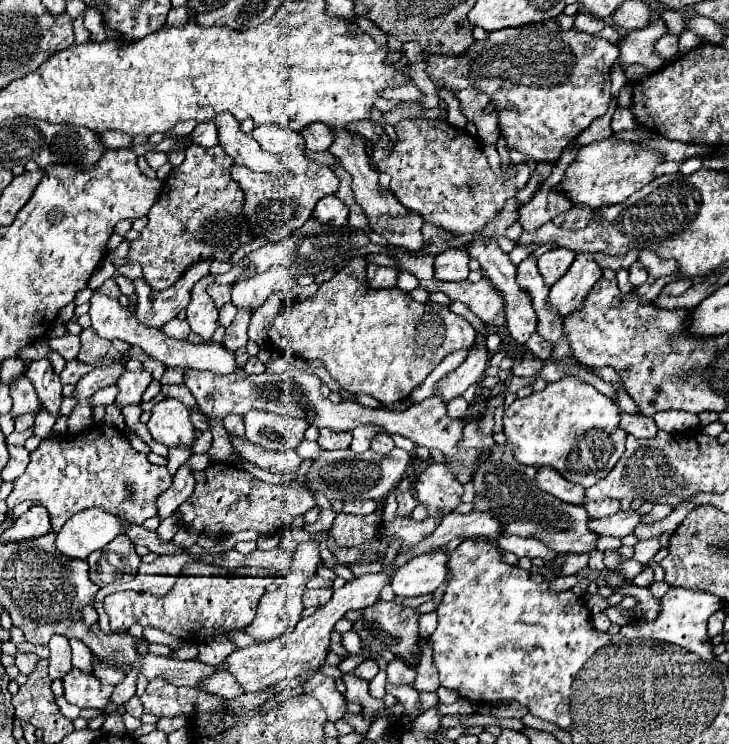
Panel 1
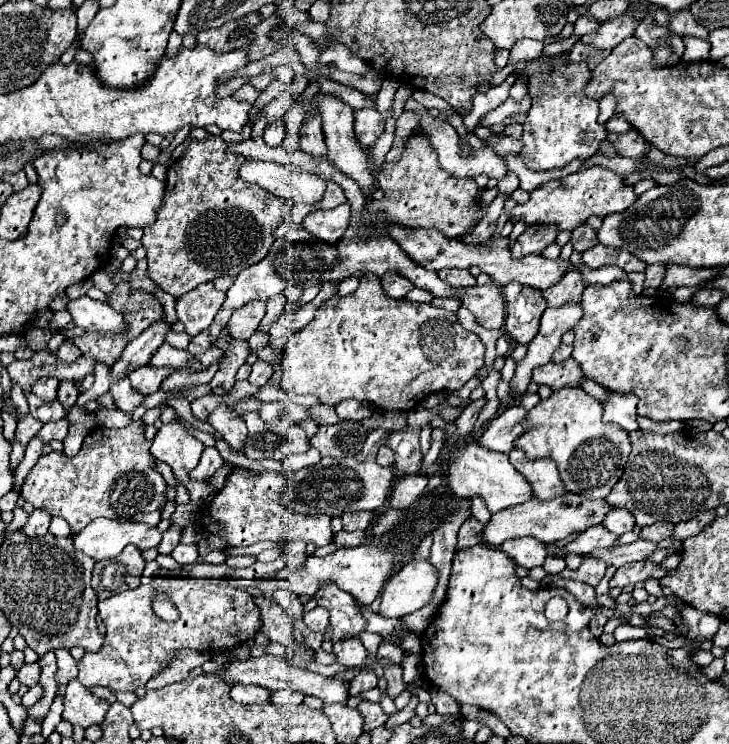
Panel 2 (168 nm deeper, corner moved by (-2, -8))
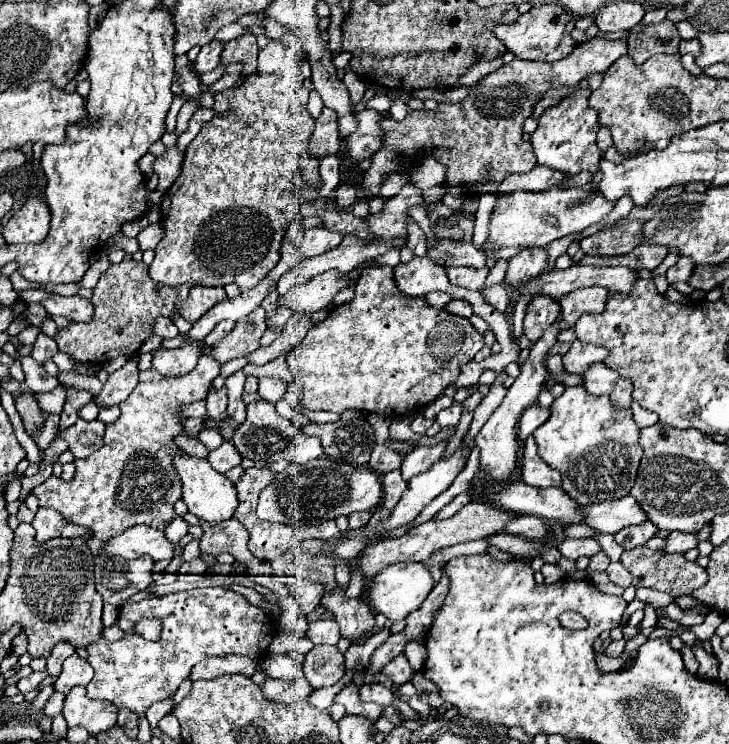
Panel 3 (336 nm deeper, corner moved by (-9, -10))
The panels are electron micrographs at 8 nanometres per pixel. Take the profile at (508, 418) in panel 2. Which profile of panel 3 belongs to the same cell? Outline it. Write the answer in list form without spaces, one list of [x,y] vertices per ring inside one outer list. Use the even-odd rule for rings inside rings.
[[[532,404],[530,408],[526,408],[526,412],[522,414],[522,418],[518,422],[518,438],[520,438],[520,442],[524,442],[524,438],[528,438],[548,418],[550,418],[550,408],[542,408],[538,404]]]

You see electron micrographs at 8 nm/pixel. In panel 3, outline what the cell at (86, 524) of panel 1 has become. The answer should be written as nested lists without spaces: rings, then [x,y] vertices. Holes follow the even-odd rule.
[[[140,524],[132,526],[120,536],[110,538],[104,552],[122,558],[138,558],[142,554],[148,554],[152,560],[162,560],[172,558],[172,544],[166,540],[164,532]]]

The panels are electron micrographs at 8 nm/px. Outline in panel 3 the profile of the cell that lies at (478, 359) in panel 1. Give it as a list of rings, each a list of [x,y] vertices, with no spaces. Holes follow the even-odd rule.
[[[442,441],[436,446],[418,446],[412,454],[404,456],[400,468],[403,479],[409,481],[416,474],[426,472],[432,466],[432,462],[436,462],[444,454],[446,444],[447,441]]]

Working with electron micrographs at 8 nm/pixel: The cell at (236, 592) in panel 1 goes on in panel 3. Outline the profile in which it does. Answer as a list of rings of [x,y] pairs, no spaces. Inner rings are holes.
[[[194,588],[178,594],[168,594],[162,598],[144,598],[136,604],[122,604],[118,626],[126,632],[126,636],[118,642],[92,642],[88,646],[88,662],[94,668],[94,678],[86,686],[86,694],[92,700],[108,700],[116,708],[128,708],[136,712],[138,716],[146,714],[150,704],[158,700],[172,698],[178,686],[190,676],[190,670],[210,656],[226,656],[226,654],[238,654],[248,658],[260,658],[268,652],[268,646],[274,638],[274,622],[256,606],[252,606],[242,594],[230,590],[230,588]],[[140,618],[162,618],[162,638],[158,642],[150,642],[134,634],[134,624]]]

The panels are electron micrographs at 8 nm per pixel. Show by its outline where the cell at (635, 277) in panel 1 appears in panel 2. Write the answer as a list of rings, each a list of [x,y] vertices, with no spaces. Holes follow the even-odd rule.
[[[665,264],[647,266],[647,270],[645,270],[645,288],[659,288],[659,284],[663,280],[663,272],[665,272]]]

